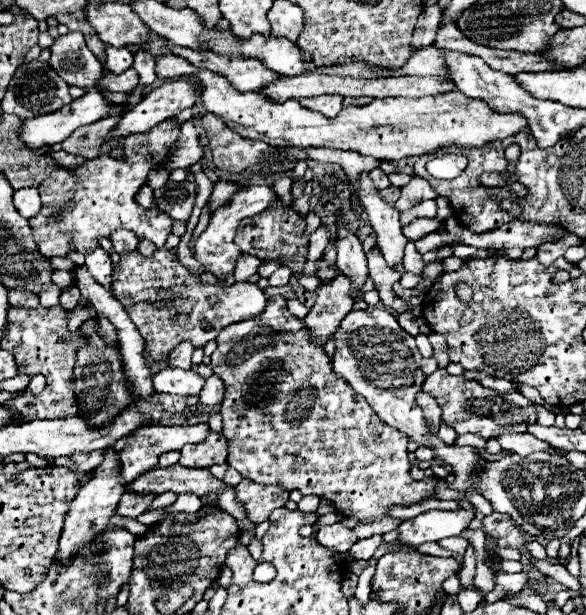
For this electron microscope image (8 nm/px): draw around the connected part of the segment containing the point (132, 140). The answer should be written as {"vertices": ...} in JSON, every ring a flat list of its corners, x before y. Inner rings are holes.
{"vertices":[[164,120,162,124,154,126,152,130,148,130,146,134,130,134,126,138,120,138,120,140,110,140,102,146,102,156,94,158,94,160,88,160,84,162,80,168,74,168,74,170,68,170,68,168,56,168,48,180,38,188,40,190,40,196,42,196,42,212,40,216,32,218,30,220,30,228,34,232,34,240,36,240,36,246,40,250,40,254,44,258,54,258,54,256,66,256,68,250,70,250,70,244,74,242,76,250,80,254,88,254,92,252,94,248,98,248,98,238,102,236,110,236,114,230,118,228,126,228,126,230,132,230,136,232,142,240,152,240,156,244,156,248,164,248,166,244,166,238,170,236,172,232,172,218,166,214,166,212,160,212,160,210,146,210,142,208,140,204,136,204,134,200,134,194,138,192,140,186,146,184,146,176,148,172,156,166,156,160,158,162,164,162,164,158,168,156,168,150,176,144,180,136,180,126,174,122,174,120],[116,146,122,146,124,152,126,152,126,160,114,160,110,158,110,150,116,148]]}

